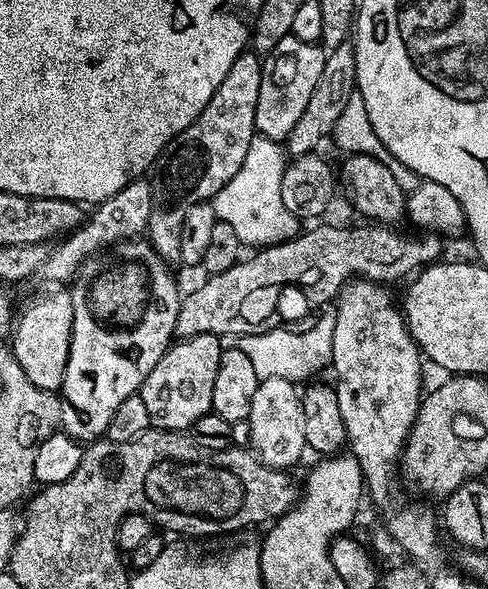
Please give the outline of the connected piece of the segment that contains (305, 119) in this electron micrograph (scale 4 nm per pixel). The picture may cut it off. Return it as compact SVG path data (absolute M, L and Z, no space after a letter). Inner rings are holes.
M352 41L332 47L326 53L323 72L319 72L319 80L315 83L315 92L311 92L311 100L307 100L307 108L303 108L303 116L291 128L287 139L287 150L293 158L304 154L312 154L318 149L324 138L328 139L342 115L347 100L357 88L357 51Z

